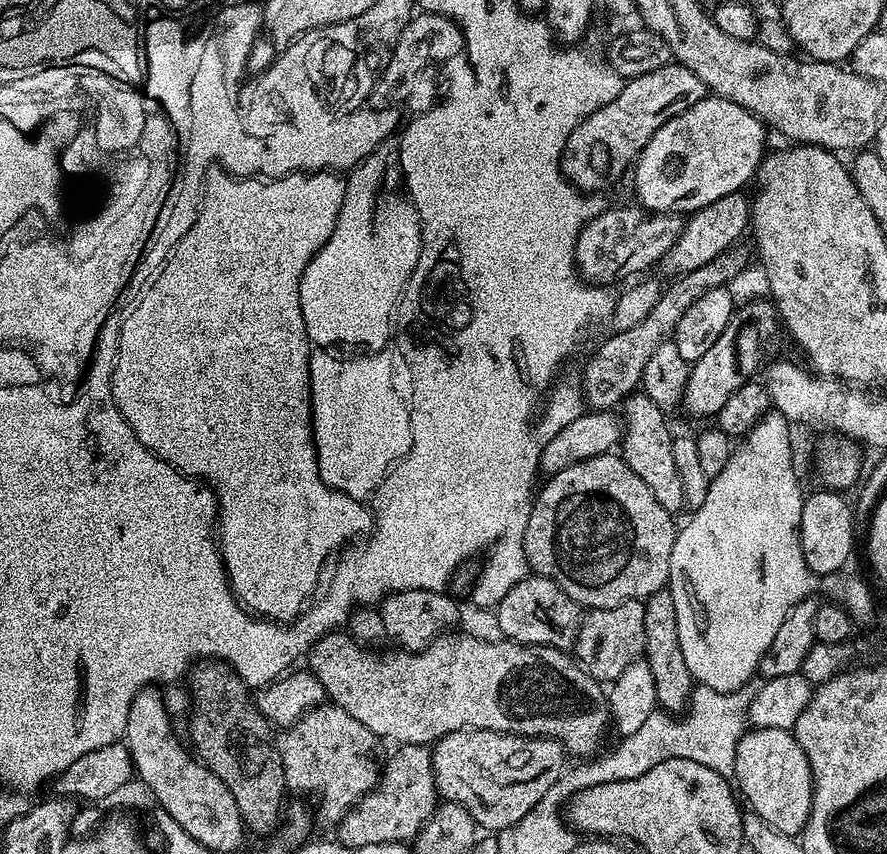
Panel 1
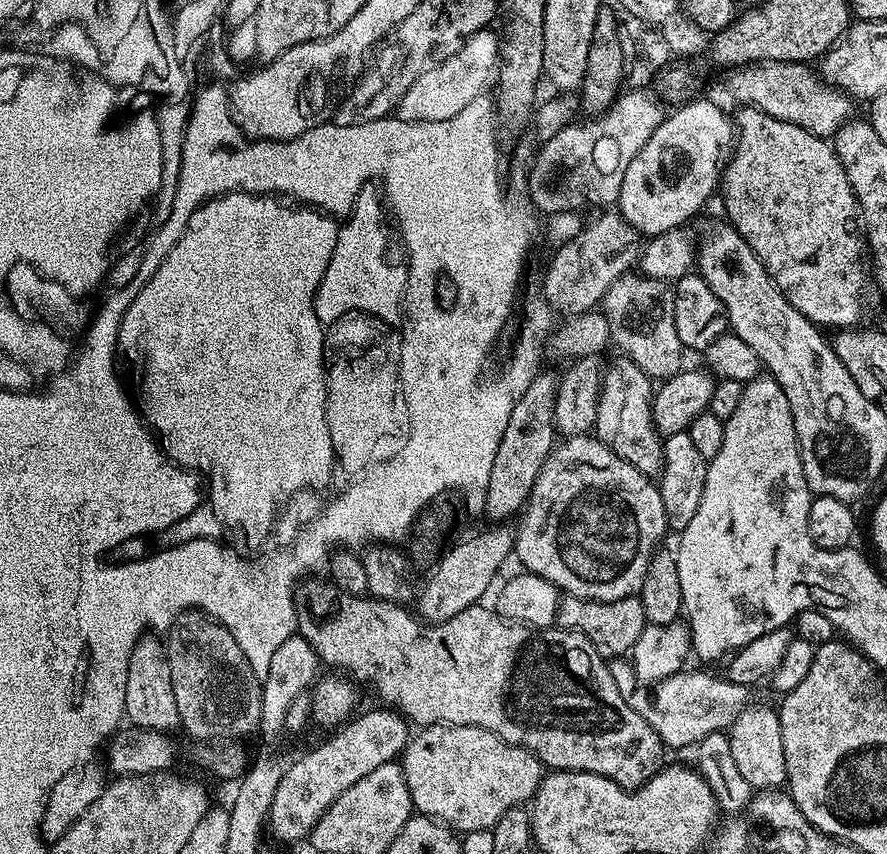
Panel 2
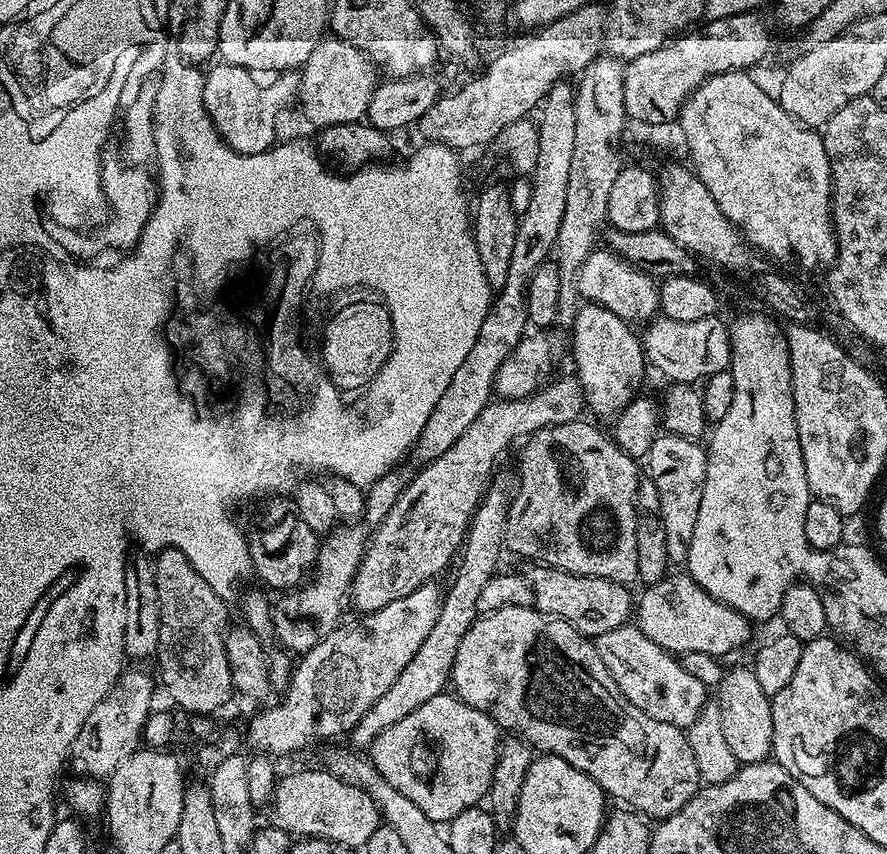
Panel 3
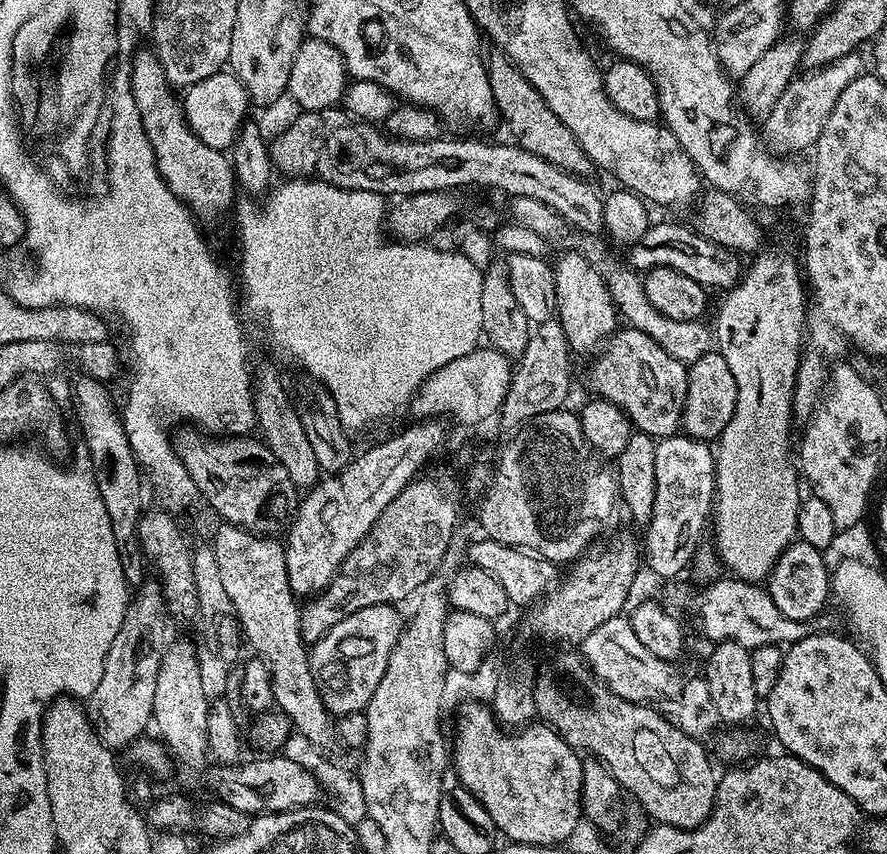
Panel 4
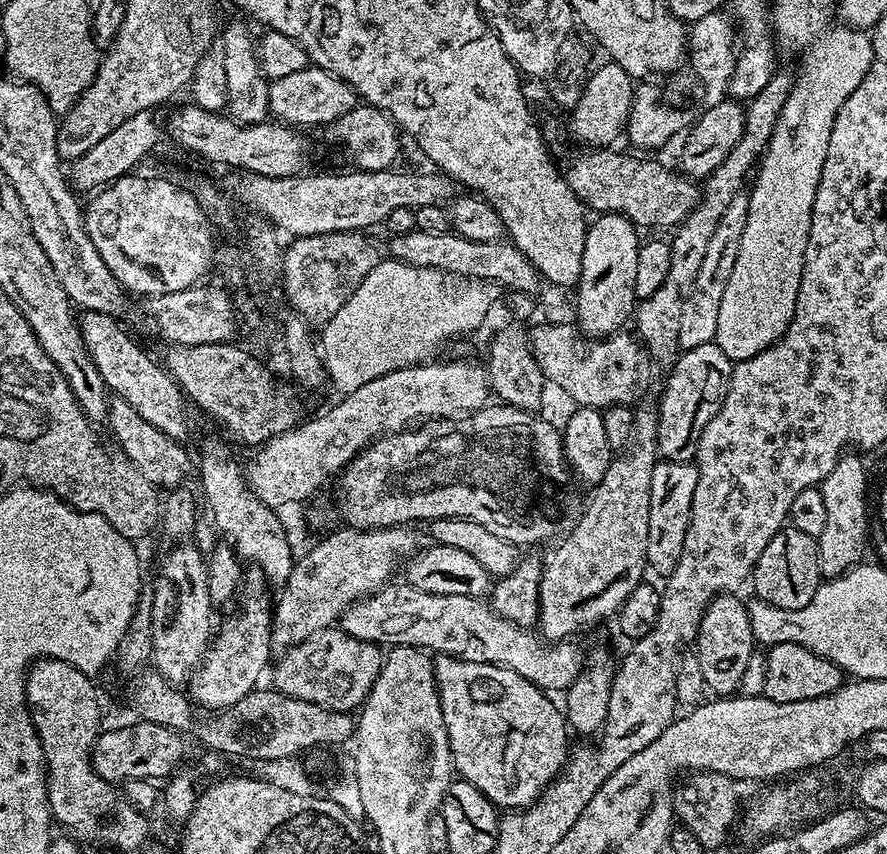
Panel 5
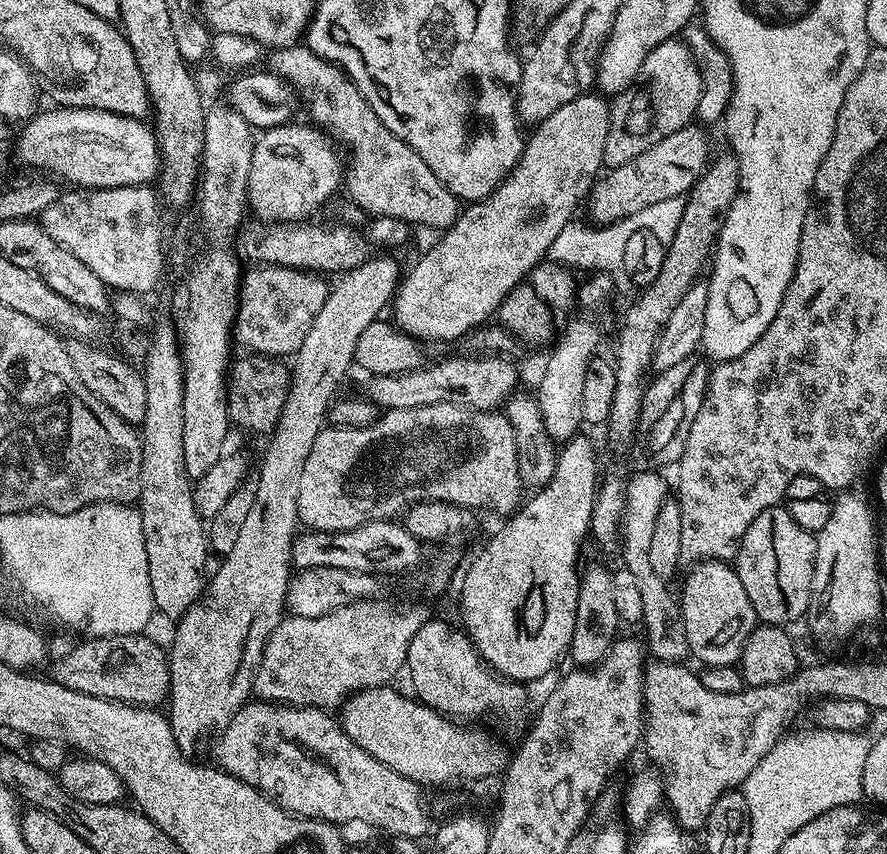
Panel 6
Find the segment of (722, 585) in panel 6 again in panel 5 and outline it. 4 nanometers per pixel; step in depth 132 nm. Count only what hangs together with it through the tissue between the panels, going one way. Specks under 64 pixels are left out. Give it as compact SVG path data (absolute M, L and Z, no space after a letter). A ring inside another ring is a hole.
M721 594L709 602L696 632L694 654L702 666L705 685L716 694L732 694L739 689L742 674L754 651L752 627L745 601L736 594Z

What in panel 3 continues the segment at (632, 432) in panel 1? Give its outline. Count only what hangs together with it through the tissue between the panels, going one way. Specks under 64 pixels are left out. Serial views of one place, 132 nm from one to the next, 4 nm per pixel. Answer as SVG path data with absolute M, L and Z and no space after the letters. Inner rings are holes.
M584 302L578 310L577 317L570 329L572 335L572 360L576 363L574 375L584 387L584 402L589 413L596 416L608 416L614 418L637 395L636 387L644 376L646 359L641 337L635 332L633 325L627 320L618 318L610 310L606 310L600 304Z

